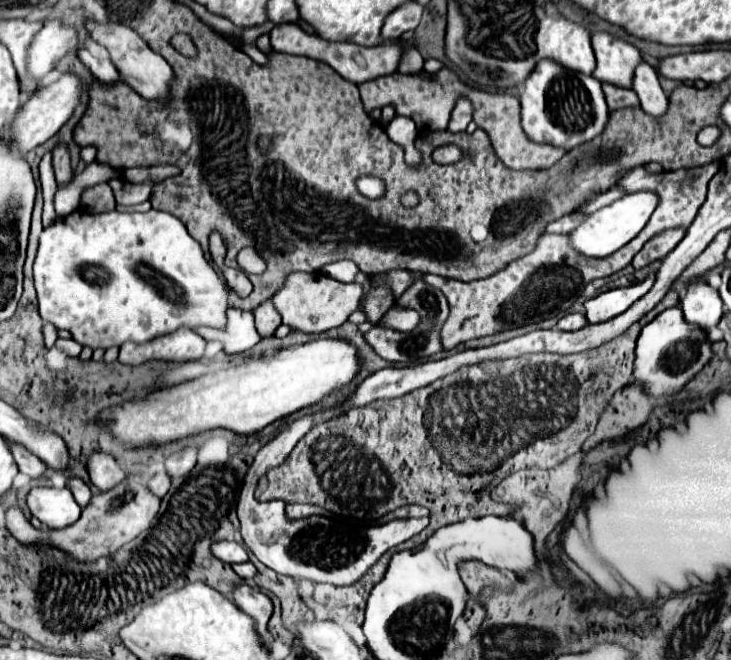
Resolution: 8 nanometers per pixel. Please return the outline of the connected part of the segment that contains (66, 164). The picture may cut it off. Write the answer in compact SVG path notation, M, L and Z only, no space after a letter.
M57 146L53 150L53 170L55 170L57 184L69 184L69 180L73 178L71 162L69 162L69 152L67 152L65 146Z

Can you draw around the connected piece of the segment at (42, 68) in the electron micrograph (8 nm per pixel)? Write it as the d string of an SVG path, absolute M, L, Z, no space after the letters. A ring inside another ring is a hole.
M57 20L47 22L35 36L29 48L29 72L35 80L41 80L55 64L67 54L77 50L77 32L61 26Z

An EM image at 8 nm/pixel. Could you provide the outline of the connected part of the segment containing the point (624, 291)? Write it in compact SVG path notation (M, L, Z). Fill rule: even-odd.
M655 274L647 276L643 282L627 288L615 288L609 292L601 292L595 298L585 302L585 318L589 324L607 322L619 314L623 314L635 300L645 296L655 282Z

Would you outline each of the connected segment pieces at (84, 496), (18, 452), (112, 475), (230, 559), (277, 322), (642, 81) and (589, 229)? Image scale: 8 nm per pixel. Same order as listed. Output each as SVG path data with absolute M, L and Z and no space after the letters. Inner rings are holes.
M67 478L67 484L65 484L69 490L73 490L73 498L77 500L77 504L83 508L83 506L87 506L89 504L89 500L91 500L91 490L89 490L89 486L81 480L81 478Z
M3 436L3 440L9 444L9 450L13 452L13 458L17 460L19 472L23 472L23 474L27 474L31 478L41 478L43 476L47 466L37 456L33 456L27 448L21 448L21 444L17 444L17 442L13 442L13 440L9 440L5 436Z
M95 452L95 454L87 460L87 470L89 470L91 482L93 482L101 492L109 492L109 490L115 488L117 484L121 484L121 480L125 478L123 468L113 460L113 456L103 454L103 452Z
M221 540L221 542L213 544L211 552L213 552L213 556L217 556L219 560L223 560L223 562L227 562L227 564L247 562L247 560L249 560L245 548L239 546L237 542L225 542L225 540Z
M271 300L263 302L255 312L255 326L257 326L257 332L265 338L265 336L273 336L275 330L281 326L281 316L275 312Z
M641 62L635 70L635 78L633 78L633 90L639 96L641 108L649 114L649 116L663 116L667 112L667 96L661 90L659 84L659 76L655 72L653 66L649 66L647 62Z
M641 190L635 194L627 194L621 200L593 212L577 230L571 232L571 246L583 254L583 256L593 256L593 258L605 258L613 252L617 252L621 246L631 242L643 226L649 222L653 210L659 204L659 196L649 190Z

